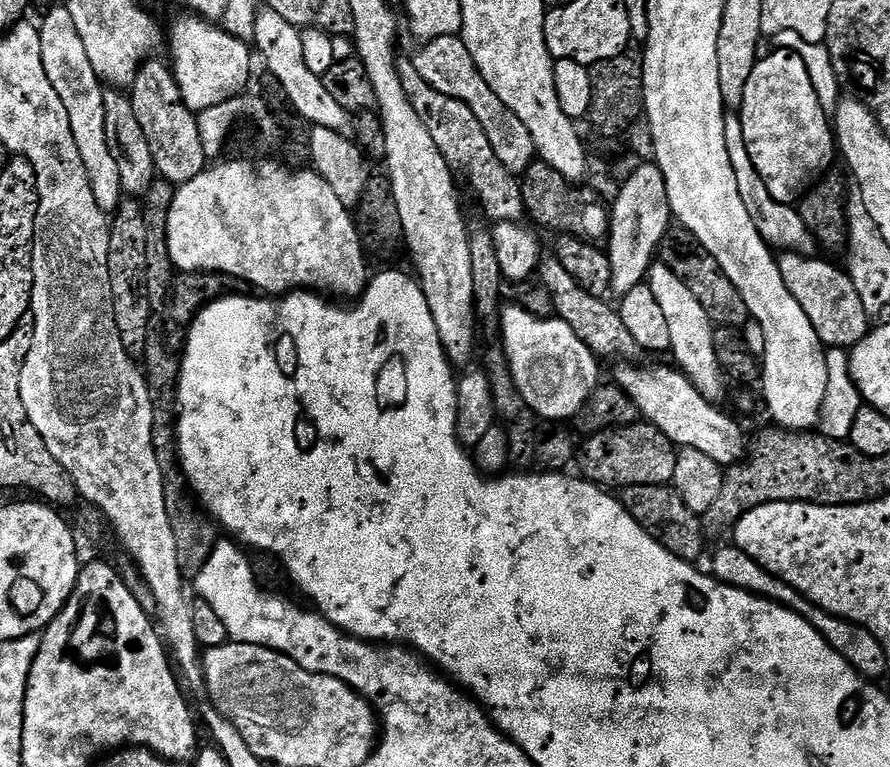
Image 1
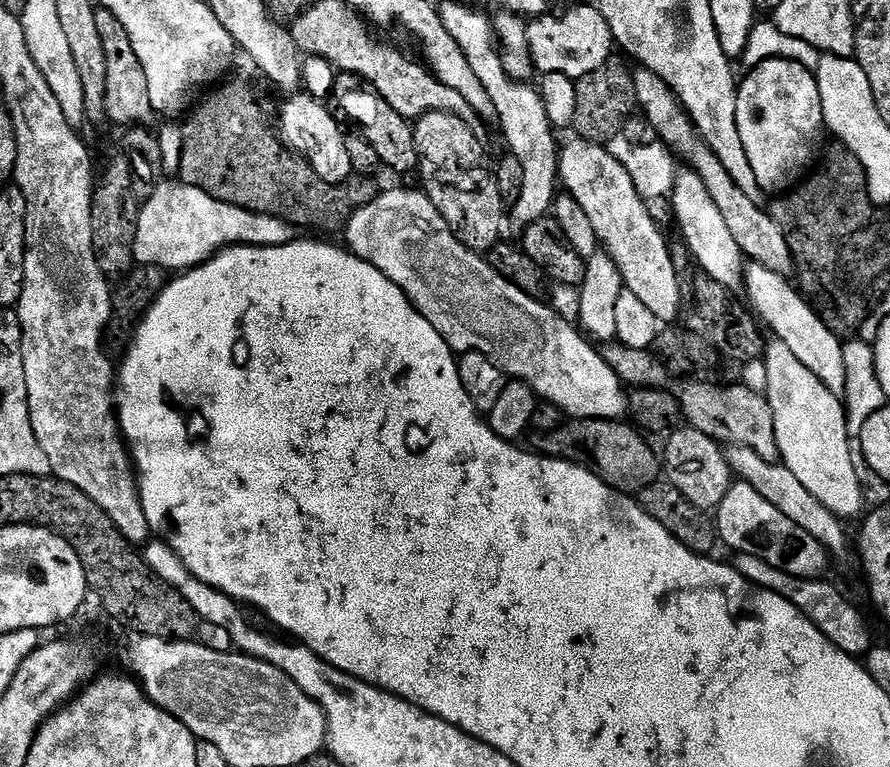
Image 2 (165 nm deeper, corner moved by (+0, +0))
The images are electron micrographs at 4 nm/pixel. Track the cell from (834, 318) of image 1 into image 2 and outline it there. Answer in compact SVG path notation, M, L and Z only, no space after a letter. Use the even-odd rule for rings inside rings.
M637 67L632 72L632 81L636 87L636 103L639 111L644 111L644 116L648 119L648 124L657 132L659 139L662 141L665 149L675 151L682 159L685 160L687 167L695 172L698 178L704 180L706 190L710 194L710 198L714 202L714 206L718 206L718 214L722 214L722 222L726 224L726 230L730 230L730 234L734 236L734 242L738 242L741 252L751 263L766 266L766 270L776 272L779 276L787 277L793 271L792 251L788 246L788 238L785 229L774 222L774 218L764 209L760 209L761 205L757 201L746 198L746 194L742 194L742 190L738 190L738 186L734 186L734 178L730 178L730 174L726 174L726 170L722 167L722 162L718 162L718 158L714 154L714 150L710 150L710 146L706 146L706 142L701 138L699 132L692 124L692 120L685 112L680 104L680 99L672 93L672 88L666 82L662 82L662 78L658 78L658 74L654 74L648 68Z

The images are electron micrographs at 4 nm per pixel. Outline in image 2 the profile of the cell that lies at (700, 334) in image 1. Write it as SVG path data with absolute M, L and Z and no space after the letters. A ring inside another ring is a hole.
M579 138L572 139L559 153L559 181L567 195L578 202L580 209L590 220L596 234L597 241L605 248L608 256L615 262L616 268L622 274L625 289L641 299L642 303L650 309L662 324L674 321L680 312L682 288L680 286L679 269L673 262L671 247L660 232L659 226L648 210L647 201L638 194L634 182L628 171L612 154L605 145L590 143Z

